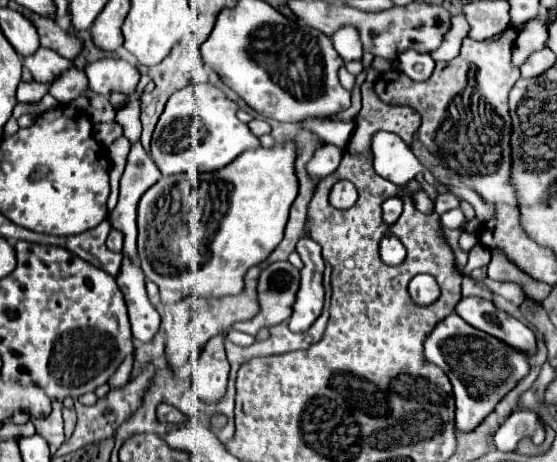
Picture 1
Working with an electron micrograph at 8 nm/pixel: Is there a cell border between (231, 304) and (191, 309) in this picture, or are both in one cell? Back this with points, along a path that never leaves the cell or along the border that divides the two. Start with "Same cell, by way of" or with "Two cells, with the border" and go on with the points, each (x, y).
Same cell, by way of (211, 309)

